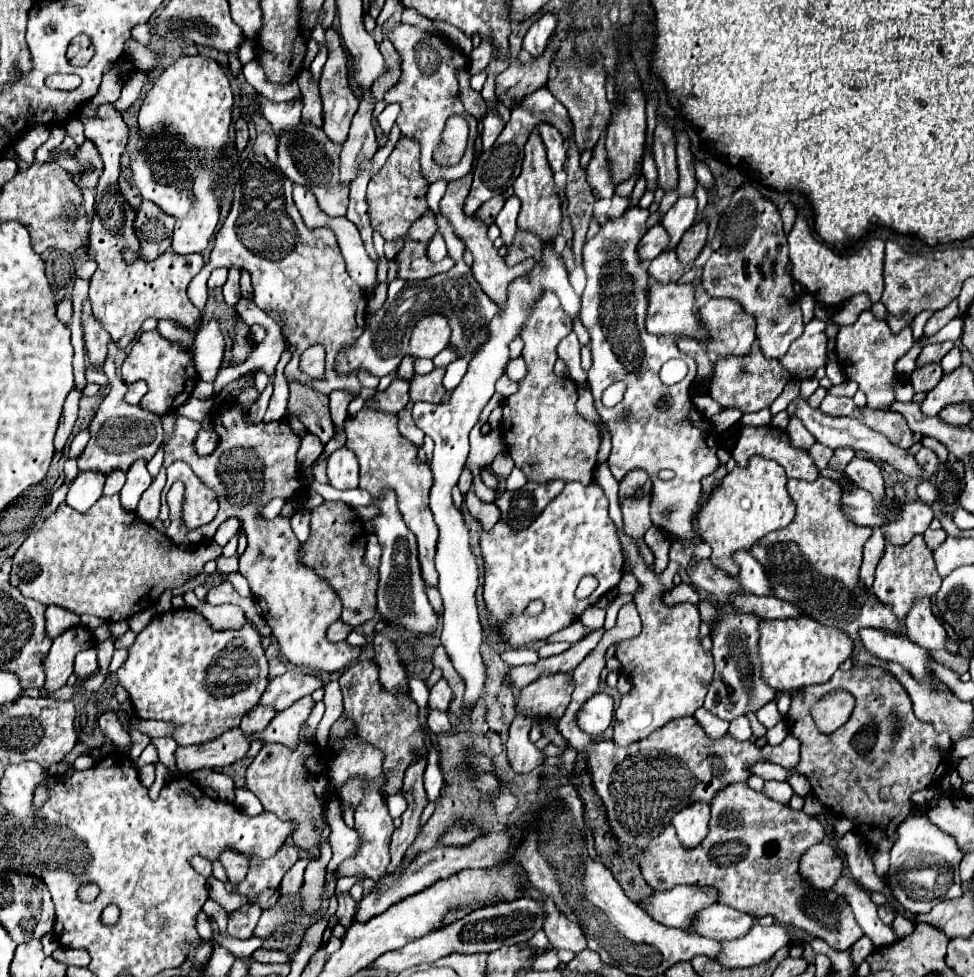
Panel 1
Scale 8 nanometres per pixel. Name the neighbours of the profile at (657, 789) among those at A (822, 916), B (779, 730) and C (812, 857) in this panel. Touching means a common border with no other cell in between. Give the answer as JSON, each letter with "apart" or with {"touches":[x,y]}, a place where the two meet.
{"A":{"touches":[726,785]},"B":{"touches":[777,744]},"C":"apart"}

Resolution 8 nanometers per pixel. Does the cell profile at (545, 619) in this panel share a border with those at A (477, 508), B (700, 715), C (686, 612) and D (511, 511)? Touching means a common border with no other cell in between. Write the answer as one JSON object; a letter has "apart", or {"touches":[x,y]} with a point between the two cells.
{"A":{"touches":[492,527]},"B":"apart","C":{"touches":[620,546]},"D":{"touches":[535,518]}}

